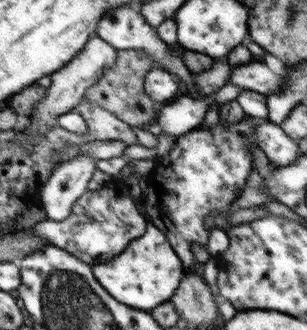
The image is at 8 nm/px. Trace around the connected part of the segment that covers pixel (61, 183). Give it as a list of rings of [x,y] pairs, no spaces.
[[[81,153],[75,159],[63,161],[41,189],[42,206],[47,218],[62,221],[69,217],[72,206],[88,191],[87,186],[97,170],[97,159]]]

